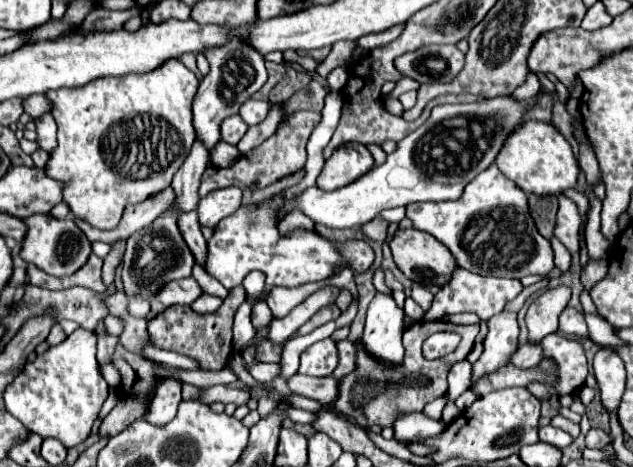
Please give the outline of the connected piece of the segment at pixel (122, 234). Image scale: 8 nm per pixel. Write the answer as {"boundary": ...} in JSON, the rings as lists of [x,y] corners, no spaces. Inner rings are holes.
{"boundary":[[[166,188],[164,192],[154,194],[152,198],[144,200],[142,204],[128,206],[128,210],[124,212],[124,218],[120,220],[120,226],[116,226],[116,230],[110,230],[110,232],[94,230],[80,220],[76,220],[76,224],[84,230],[84,234],[88,236],[90,242],[102,240],[106,244],[114,244],[114,242],[120,242],[120,240],[128,240],[134,232],[144,230],[146,226],[150,226],[154,222],[154,216],[164,212],[164,208],[170,206],[170,202],[174,202],[174,190]]]}

